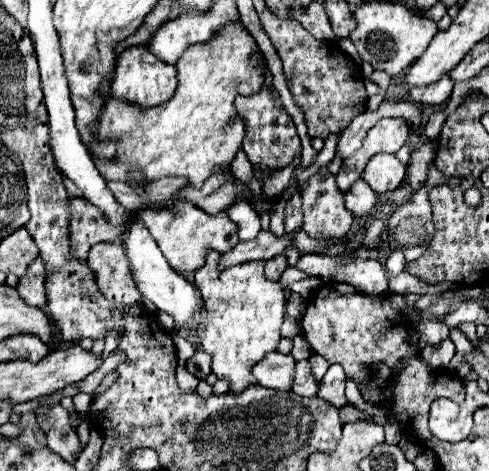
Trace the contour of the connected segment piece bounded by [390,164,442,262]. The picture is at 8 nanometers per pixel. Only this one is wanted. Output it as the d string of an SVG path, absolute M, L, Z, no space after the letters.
M432 164L428 180L422 186L422 190L418 190L410 202L406 202L404 206L400 206L394 212L396 226L394 226L394 232L390 238L398 240L402 244L402 250L404 250L404 256L408 262L422 256L422 252L426 252L426 248L432 240L434 226L432 226L432 210L430 210L430 202L428 202L428 192L436 184L442 184L442 174Z

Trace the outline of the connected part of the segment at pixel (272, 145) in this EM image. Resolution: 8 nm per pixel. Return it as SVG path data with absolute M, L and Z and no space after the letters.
M264 86L254 96L248 96L248 98L238 96L236 108L238 108L238 114L246 120L246 128L248 128L242 150L246 152L248 160L254 166L268 168L268 170L270 168L272 170L282 170L302 152L302 144L300 144L300 138L296 134L296 126L294 126L292 118L286 114L286 110L280 110L280 108L274 106L274 100L268 92L268 86Z

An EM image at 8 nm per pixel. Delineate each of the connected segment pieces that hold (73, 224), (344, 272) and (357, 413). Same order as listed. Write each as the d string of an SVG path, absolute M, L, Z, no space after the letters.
M70 198L70 256L86 262L90 246L98 242L114 242L122 236L122 228L114 228L98 208L86 204L84 198Z
M306 254L298 260L296 268L308 272L308 276L320 276L324 280L342 280L368 296L388 294L388 274L378 260L360 260L340 254L336 258Z
M348 404L348 406L340 408L340 416L342 416L342 422L356 422L356 420L360 420L360 416L362 416L362 414L364 414L364 412L362 412L360 408L352 406L352 404Z

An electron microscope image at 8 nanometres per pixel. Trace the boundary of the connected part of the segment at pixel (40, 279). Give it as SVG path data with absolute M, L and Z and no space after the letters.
M36 258L18 284L18 292L26 300L26 304L36 308L46 306L46 288L44 288L46 278L48 278L48 272L44 266L44 260Z

